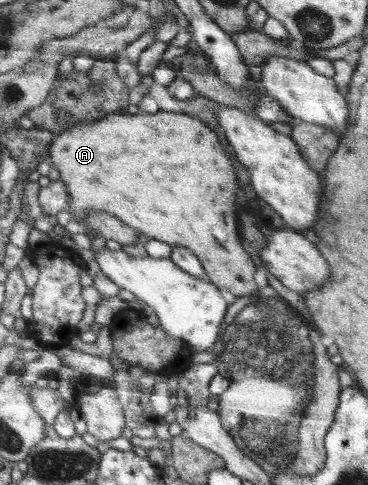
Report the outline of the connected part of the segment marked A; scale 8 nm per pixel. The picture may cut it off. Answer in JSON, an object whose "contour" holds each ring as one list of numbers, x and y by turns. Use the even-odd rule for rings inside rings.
{"contour":[[158,111,154,114,116,114,110,113,106,118,100,119,90,124,76,124,72,128,61,131,60,135,55,135,50,144,48,152,48,161,52,167,55,167,60,173,60,179,64,181,70,194,70,213,81,219,85,219,85,213,88,210,106,211,106,213,117,216,126,223,129,227,136,229,144,234,148,239,158,240,169,244,171,247,182,246,188,248,200,260,205,271,205,277,212,282,216,287,226,287,230,293,236,296,245,296,253,294,256,291,256,283,254,279,254,262,251,255,242,247,240,237,238,237,237,217,234,215,234,201,236,201,236,171,232,167,232,161,228,159,226,151,222,149,220,141,216,139,214,131,209,129,204,123,198,119,190,117,184,113,175,113,170,111]]}

